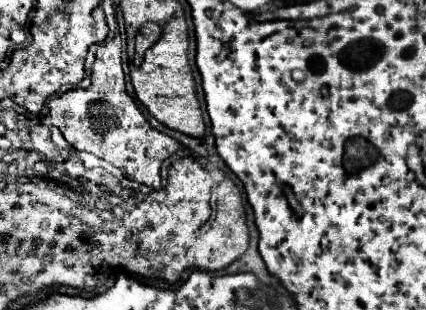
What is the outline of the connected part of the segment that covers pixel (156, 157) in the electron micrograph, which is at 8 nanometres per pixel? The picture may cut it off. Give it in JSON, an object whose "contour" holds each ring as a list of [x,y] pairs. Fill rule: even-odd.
{"contour":[[[118,35],[114,39],[108,39],[98,45],[96,59],[92,63],[92,71],[89,72],[89,76],[90,73],[92,73],[90,89],[70,89],[64,95],[52,97],[48,101],[50,123],[62,131],[62,135],[74,149],[94,153],[96,157],[112,163],[114,167],[118,167],[124,173],[126,179],[136,179],[138,183],[144,183],[152,189],[160,189],[162,187],[160,165],[164,159],[174,155],[180,149],[180,145],[170,135],[164,135],[164,133],[156,131],[154,127],[150,127],[150,123],[146,123],[146,117],[140,113],[138,105],[128,97],[126,87],[124,87],[124,71],[122,71],[122,63],[120,63],[120,37]]]}

